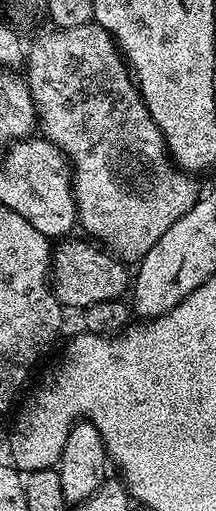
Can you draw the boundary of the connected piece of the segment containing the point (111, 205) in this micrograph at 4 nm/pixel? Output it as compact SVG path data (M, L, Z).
M95 22L77 28L61 28L51 31L46 33L45 36L38 37L33 42L32 48L30 44L26 52L26 69L28 68L26 81L32 95L32 103L36 107L39 131L44 131L41 132L43 139L50 141L53 146L63 152L71 167L72 193L76 199L76 218L79 227L81 229L84 227L89 232L87 235L93 241L103 245L117 260L138 262L150 250L150 246L154 246L154 242L158 242L158 238L162 238L162 234L166 234L166 230L170 230L170 226L174 226L174 222L178 222L178 218L182 218L182 214L186 214L196 205L198 199L196 184L188 177L191 175L187 171L177 170L174 167L173 161L168 155L168 147L164 144L164 135L150 118L150 114L144 105L144 99L140 97L140 91L136 89L136 81L133 80L131 71L124 57L120 55L120 49L116 46L116 41L113 40L108 31Z

